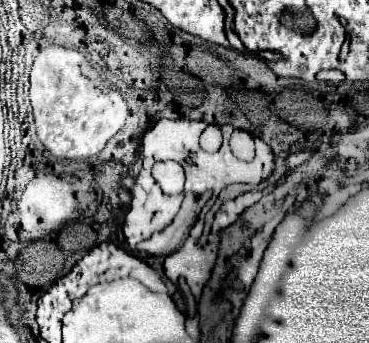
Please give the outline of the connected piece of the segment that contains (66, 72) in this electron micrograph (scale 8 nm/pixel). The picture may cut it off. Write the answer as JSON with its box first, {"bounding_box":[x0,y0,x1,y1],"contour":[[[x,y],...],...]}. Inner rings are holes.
{"bounding_box":[31,45,127,159],"contour":[[[59,45],[45,47],[37,57],[37,81],[35,81],[35,63],[31,67],[31,105],[33,105],[33,117],[37,127],[37,137],[45,145],[45,149],[59,157],[59,159],[87,159],[107,145],[107,141],[123,127],[127,119],[127,103],[121,97],[119,91],[111,89],[101,81],[97,71],[91,67],[91,63],[75,49],[65,49]],[[101,129],[107,129],[107,133],[99,133]]]}

